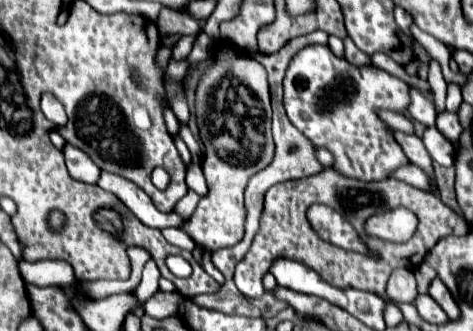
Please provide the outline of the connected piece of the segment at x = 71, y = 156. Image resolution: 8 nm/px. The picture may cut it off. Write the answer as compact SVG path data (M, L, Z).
M67 143L63 147L63 155L65 155L65 163L67 163L71 177L75 177L77 181L83 181L83 183L97 183L101 169L89 159L89 155L85 151Z

